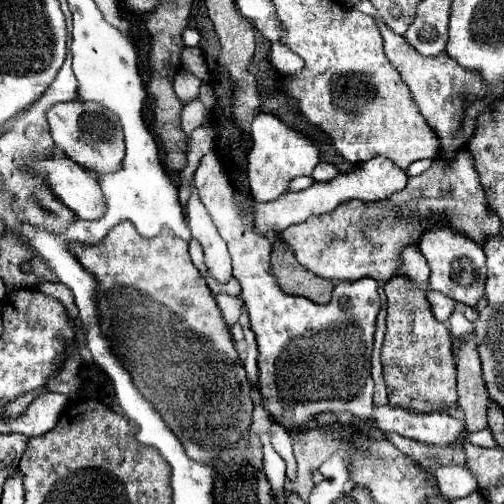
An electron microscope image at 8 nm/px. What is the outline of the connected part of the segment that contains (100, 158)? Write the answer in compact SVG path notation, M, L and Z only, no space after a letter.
M58 102L48 108L46 112L50 136L58 148L66 152L74 162L84 166L92 172L114 172L124 156L124 136L122 126L110 112L102 110L100 104L78 104L72 102Z

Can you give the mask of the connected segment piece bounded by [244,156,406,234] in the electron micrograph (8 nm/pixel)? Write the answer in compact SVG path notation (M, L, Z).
M376 156L374 160L368 160L366 164L360 164L354 172L350 174L338 174L336 178L328 180L328 182L314 182L310 188L302 190L302 192L284 192L282 196L278 196L272 202L248 202L244 204L244 208L252 210L254 216L254 230L260 234L276 234L286 230L290 224L298 224L308 220L314 214L328 214L332 212L338 204L358 198L364 202L378 202L378 200L386 200L392 194L404 190L406 186L406 174L396 166L390 164L390 160Z

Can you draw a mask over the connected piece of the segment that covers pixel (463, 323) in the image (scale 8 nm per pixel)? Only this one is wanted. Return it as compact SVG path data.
M454 310L452 316L448 318L448 326L450 326L450 334L452 336L460 336L460 334L468 334L468 332L474 332L474 324L470 324L464 314L460 310Z

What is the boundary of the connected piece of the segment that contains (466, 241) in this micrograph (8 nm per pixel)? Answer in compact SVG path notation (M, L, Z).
M446 222L430 224L426 230L422 230L420 250L428 258L428 264L432 268L432 274L430 274L432 290L438 290L438 292L450 296L452 300L468 304L468 306L474 306L484 296L486 256L484 256L482 248L474 240L470 240L464 232L450 228L450 224L446 224Z

